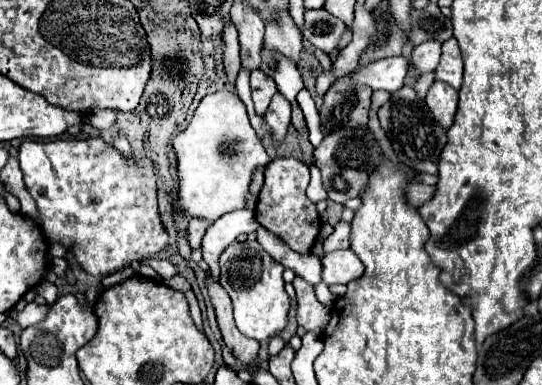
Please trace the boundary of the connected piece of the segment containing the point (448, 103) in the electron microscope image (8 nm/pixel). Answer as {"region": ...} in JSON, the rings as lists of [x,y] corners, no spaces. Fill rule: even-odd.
{"region":[[[435,81],[425,97],[429,111],[433,113],[437,123],[441,123],[441,127],[445,127],[445,129],[449,129],[453,125],[457,101],[459,101],[457,91],[451,85],[441,83],[441,81]]]}

